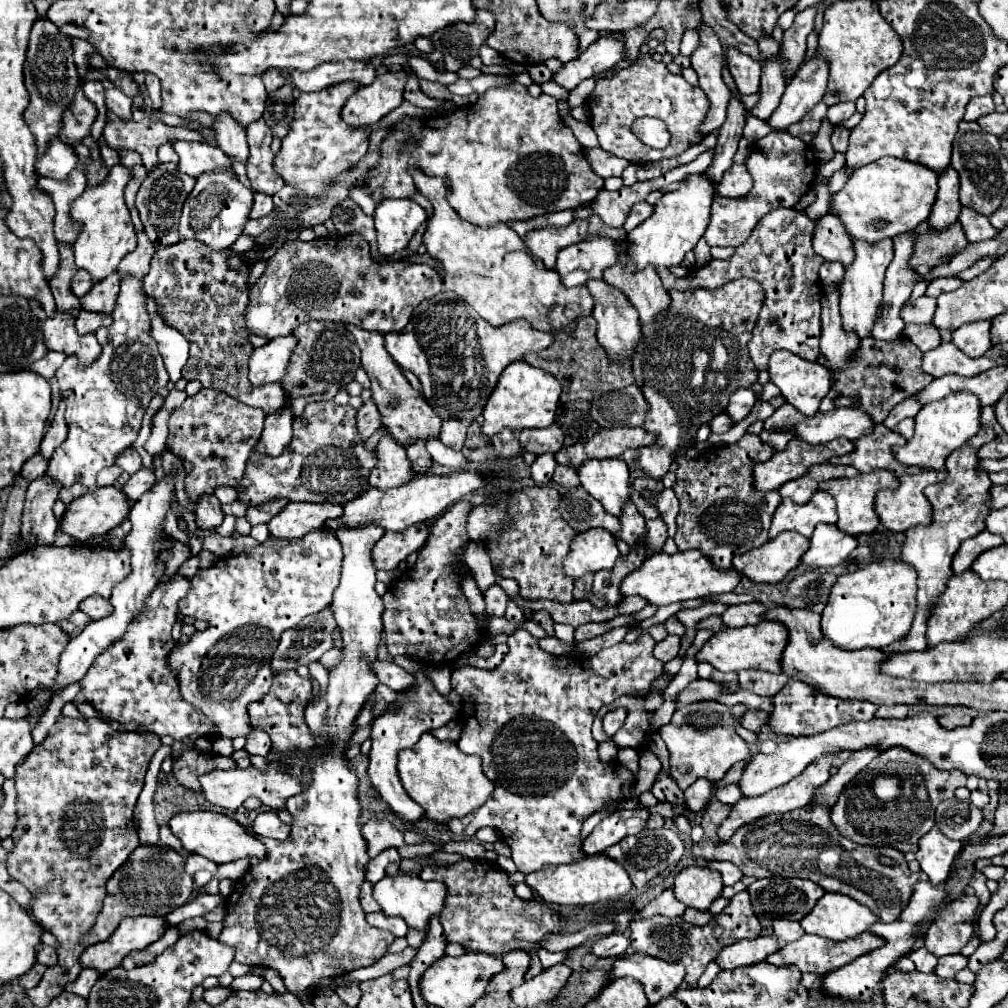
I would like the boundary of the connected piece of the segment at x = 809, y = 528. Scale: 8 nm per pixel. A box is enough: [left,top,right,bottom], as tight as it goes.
[770,490,836,538]

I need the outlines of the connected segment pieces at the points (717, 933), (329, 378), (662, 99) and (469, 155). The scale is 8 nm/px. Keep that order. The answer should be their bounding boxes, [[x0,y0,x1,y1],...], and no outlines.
[[630,882,762,986],[282,322,360,416],[586,54,706,164],[366,84,604,228]]

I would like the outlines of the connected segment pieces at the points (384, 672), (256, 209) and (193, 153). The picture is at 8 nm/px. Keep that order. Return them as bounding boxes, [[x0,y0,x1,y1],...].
[[374,662,412,692],[250,194,274,218],[170,140,230,178]]

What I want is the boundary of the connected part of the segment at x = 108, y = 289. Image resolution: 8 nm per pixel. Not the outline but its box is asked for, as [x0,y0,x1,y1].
[82,274,120,312]

